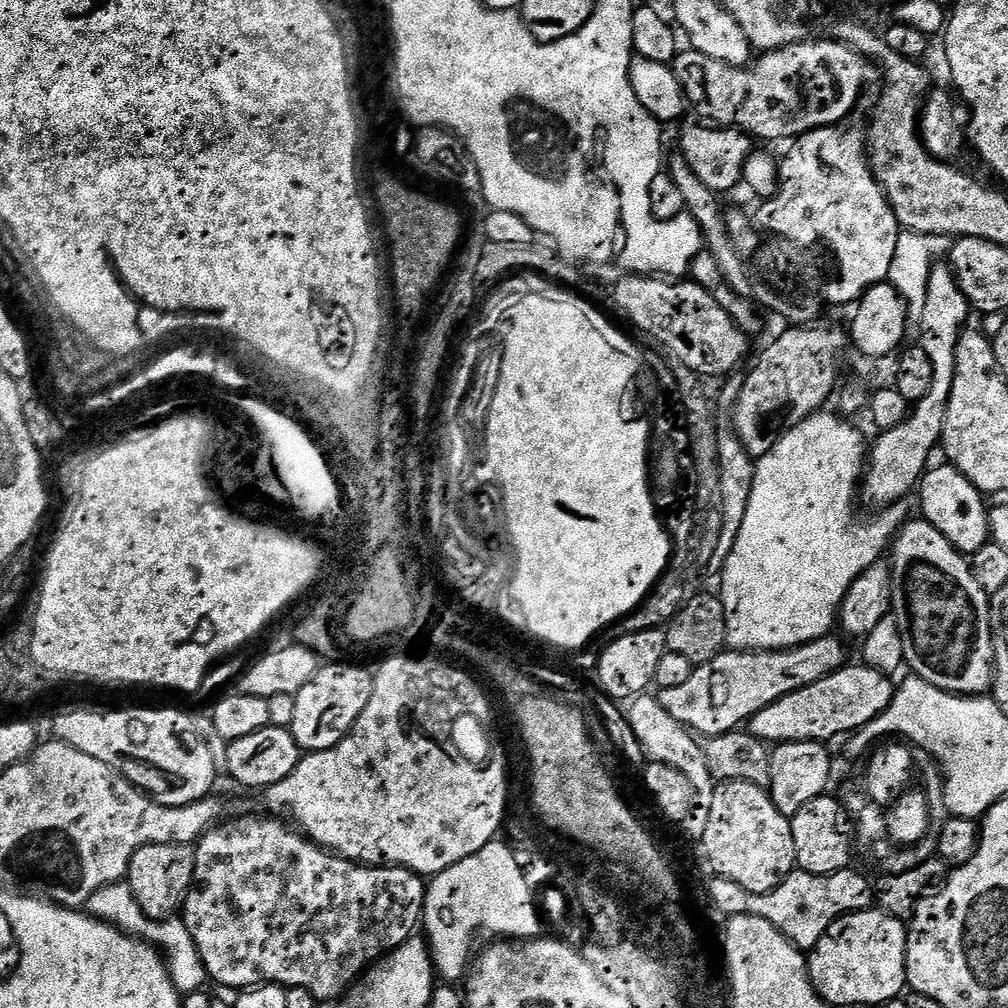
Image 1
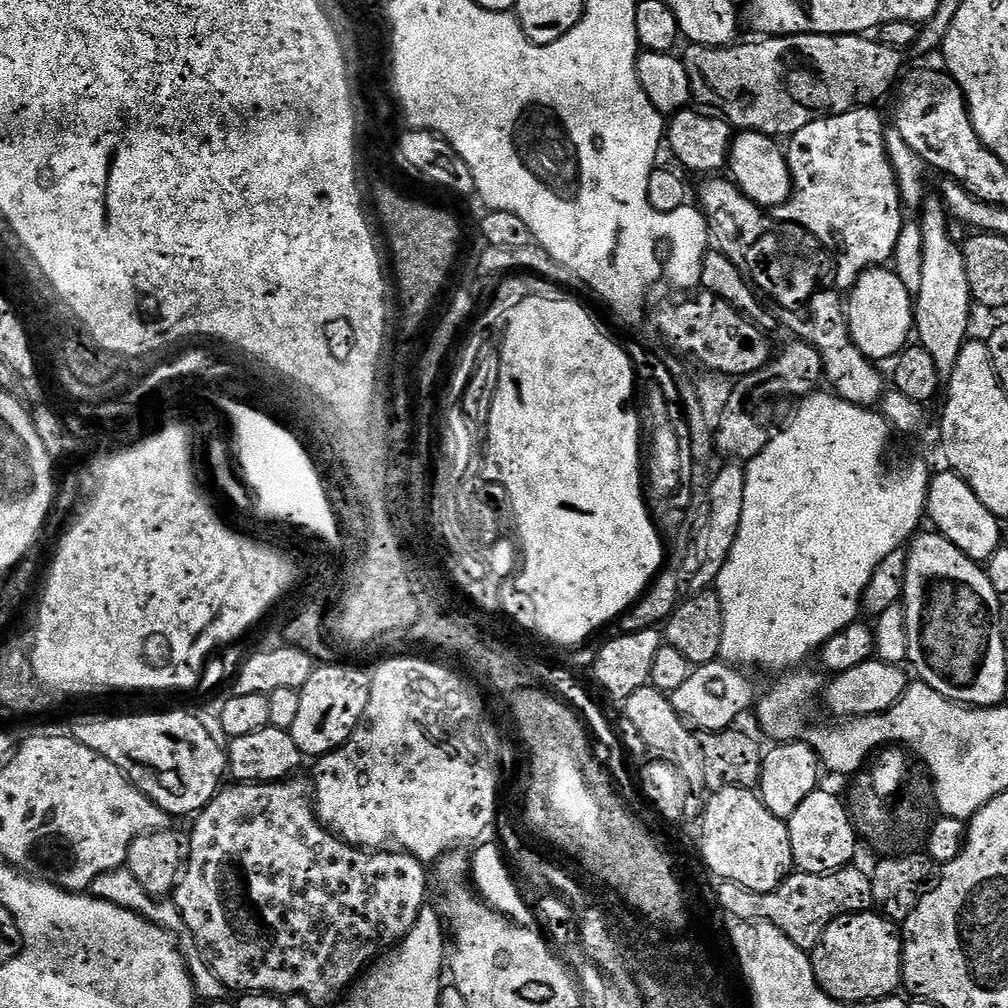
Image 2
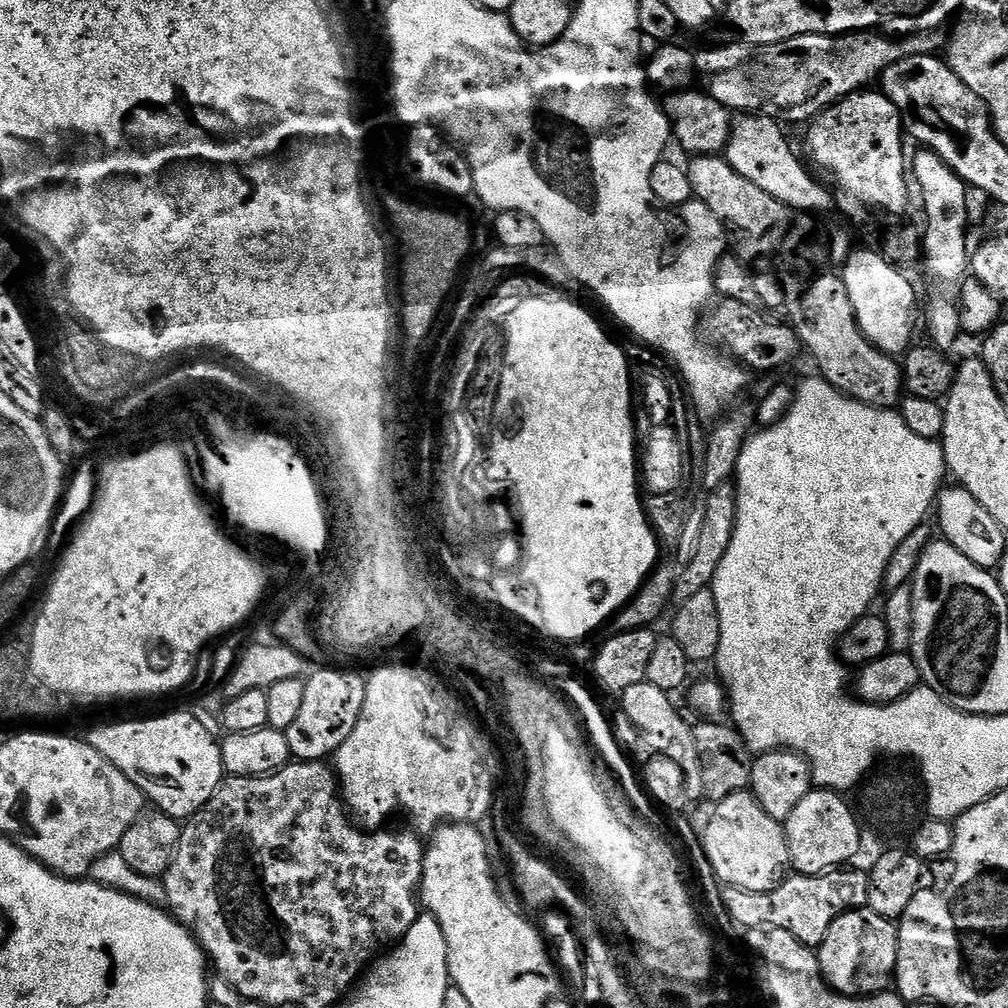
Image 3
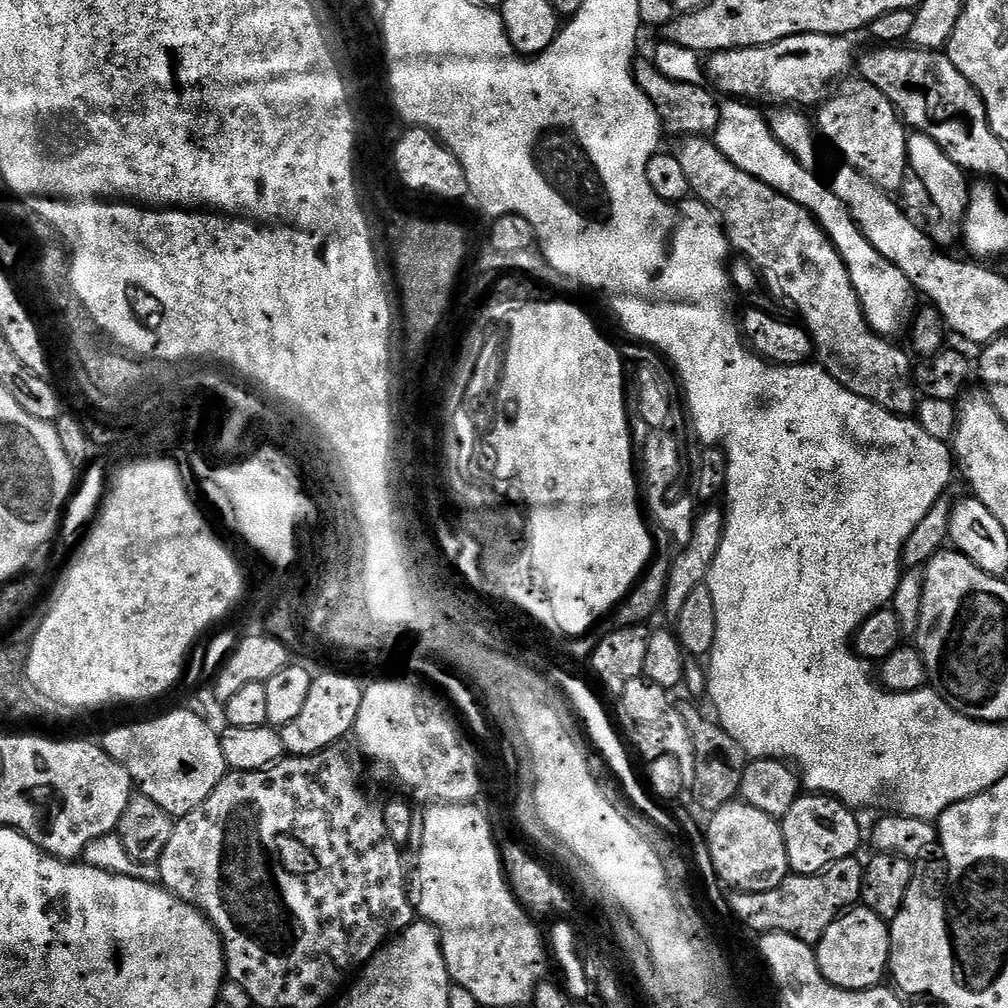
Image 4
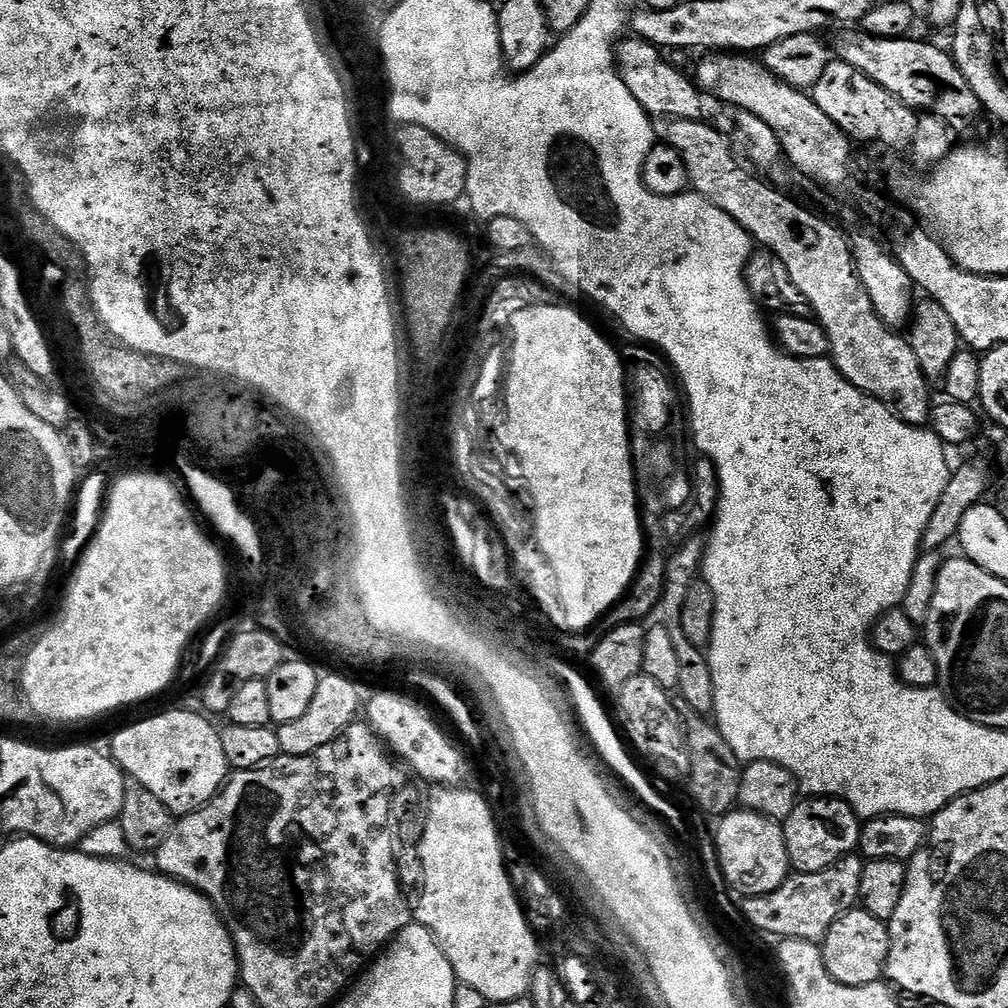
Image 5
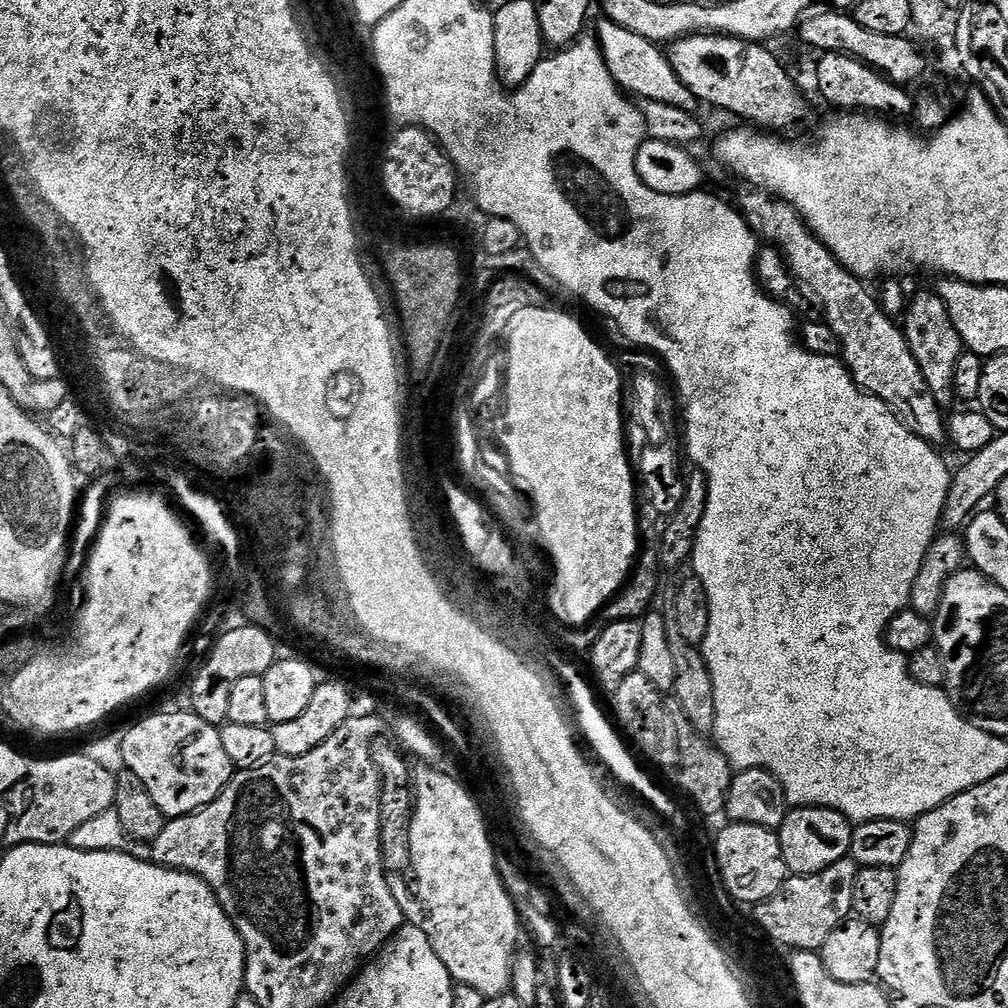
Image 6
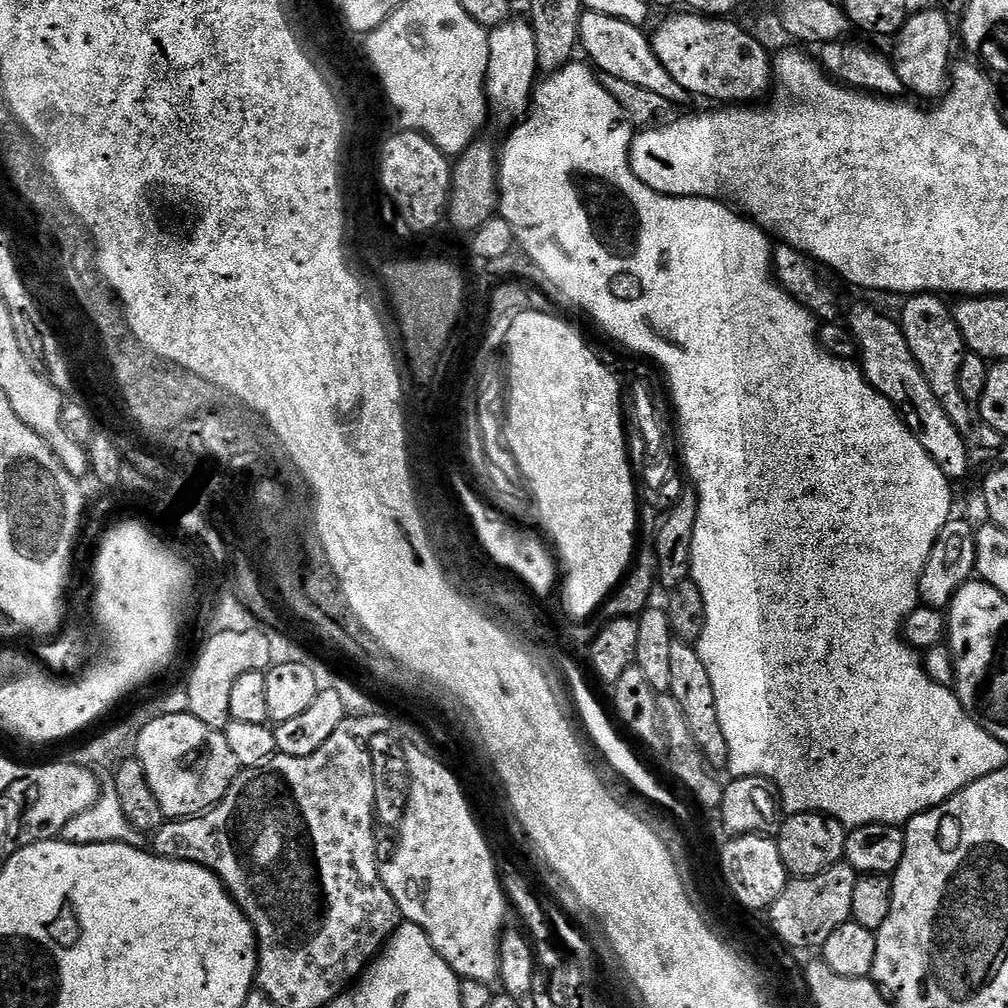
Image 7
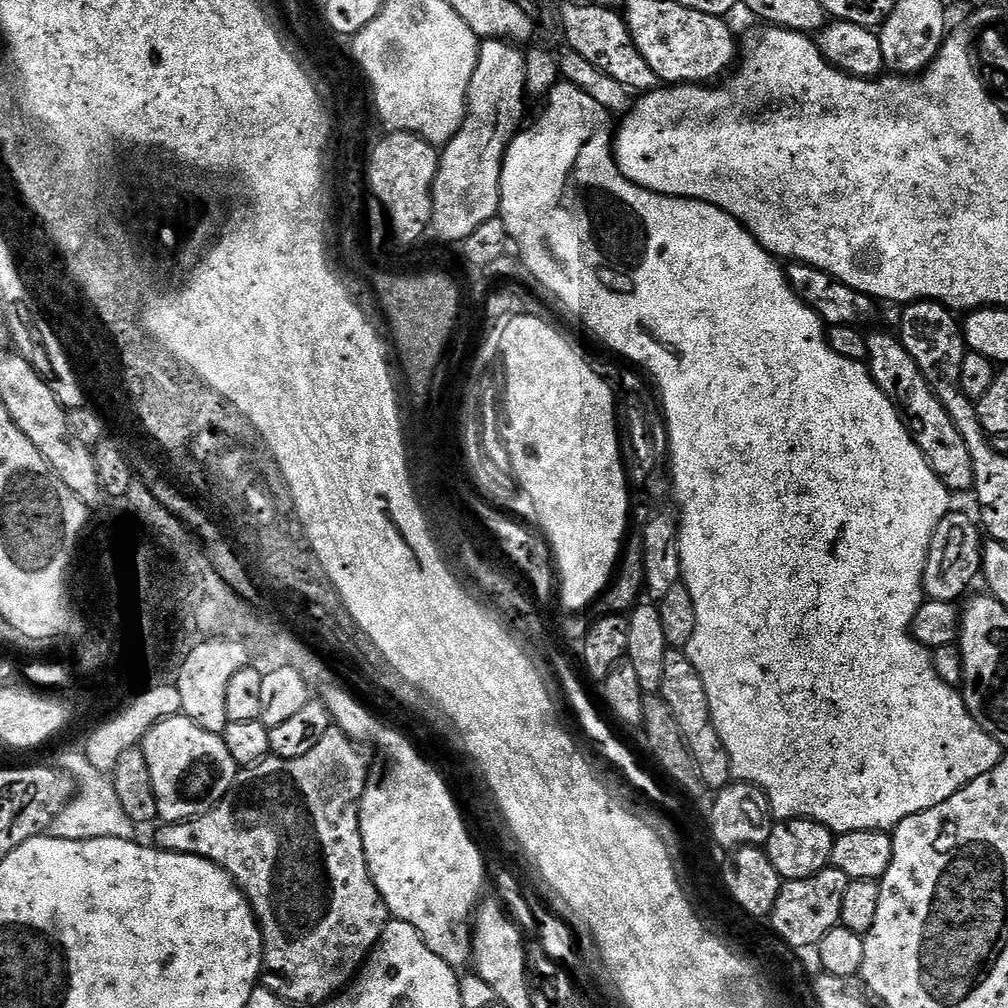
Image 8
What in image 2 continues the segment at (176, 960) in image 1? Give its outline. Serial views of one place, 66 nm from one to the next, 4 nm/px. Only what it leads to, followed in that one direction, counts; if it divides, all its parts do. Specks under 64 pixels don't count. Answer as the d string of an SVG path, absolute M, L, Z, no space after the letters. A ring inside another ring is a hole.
M126 866L115 868L112 872L106 872L101 876L96 876L90 892L91 895L97 896L100 900L109 900L126 910L137 912L140 916L148 919L151 924L157 924L159 928L165 928L165 930L171 932L173 937L178 941L180 951L186 957L188 971L192 973L192 987L196 989L197 997L201 1001L205 1000L205 1002L225 999L226 989L224 983L212 973L204 953L197 948L196 939L190 934L190 930L178 910L175 899L157 898L149 894L146 890L142 890L142 885L139 884L138 878L134 878L134 874L130 874L130 870Z

